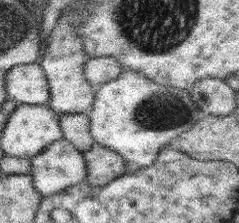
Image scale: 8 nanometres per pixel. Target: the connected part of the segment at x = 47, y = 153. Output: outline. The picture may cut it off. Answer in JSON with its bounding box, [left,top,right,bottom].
[29,139,87,197]

